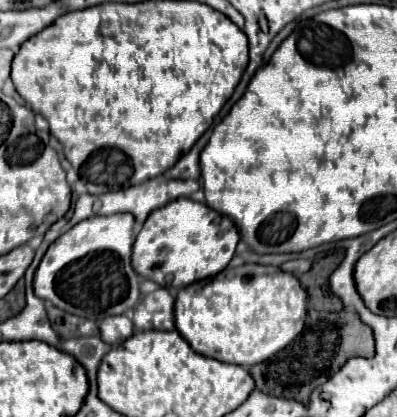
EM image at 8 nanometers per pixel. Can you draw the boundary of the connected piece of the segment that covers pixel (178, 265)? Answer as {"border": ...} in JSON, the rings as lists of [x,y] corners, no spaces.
{"border":[[[178,198],[148,216],[134,242],[132,266],[144,280],[154,280],[164,288],[182,288],[220,274],[232,260],[238,240],[240,232],[232,218],[190,198]]]}

